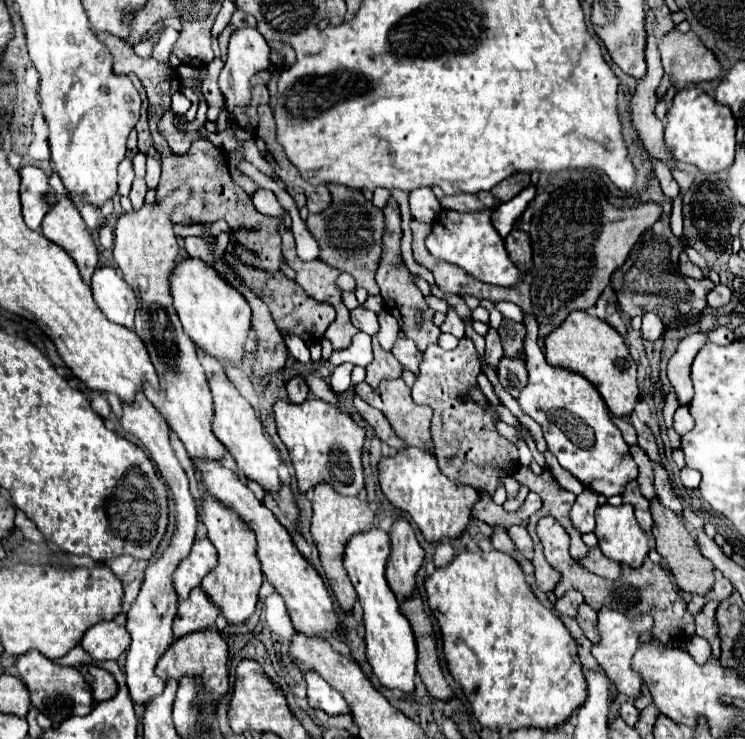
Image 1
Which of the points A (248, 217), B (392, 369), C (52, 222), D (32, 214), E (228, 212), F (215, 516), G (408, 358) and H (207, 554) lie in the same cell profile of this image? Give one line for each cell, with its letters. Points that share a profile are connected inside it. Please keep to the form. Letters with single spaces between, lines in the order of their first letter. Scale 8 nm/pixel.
A E
B
C
D
F
G
H

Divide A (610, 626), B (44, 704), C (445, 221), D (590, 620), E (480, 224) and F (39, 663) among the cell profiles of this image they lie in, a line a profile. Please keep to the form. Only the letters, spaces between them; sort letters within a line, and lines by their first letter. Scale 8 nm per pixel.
A
B F
C E
D

